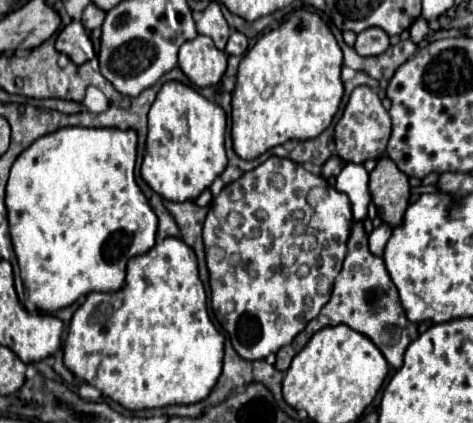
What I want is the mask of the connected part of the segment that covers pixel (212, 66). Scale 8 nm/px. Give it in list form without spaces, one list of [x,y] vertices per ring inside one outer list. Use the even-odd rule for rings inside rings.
[[[197,35],[193,41],[185,41],[179,49],[179,67],[197,87],[217,85],[227,69],[227,57],[219,51],[211,37]]]

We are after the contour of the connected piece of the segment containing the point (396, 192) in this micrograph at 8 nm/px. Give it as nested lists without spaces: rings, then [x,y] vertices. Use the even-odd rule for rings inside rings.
[[[381,157],[375,169],[371,171],[369,191],[377,207],[377,215],[391,229],[401,225],[405,217],[405,209],[409,207],[411,187],[405,173],[401,173],[389,157]]]

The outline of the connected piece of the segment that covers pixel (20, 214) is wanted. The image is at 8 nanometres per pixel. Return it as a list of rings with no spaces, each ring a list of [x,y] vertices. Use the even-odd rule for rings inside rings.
[[[65,127],[39,137],[11,167],[7,183],[7,213],[13,250],[26,291],[25,308],[53,313],[93,291],[117,291],[125,285],[127,261],[155,245],[157,215],[135,183],[135,129]]]

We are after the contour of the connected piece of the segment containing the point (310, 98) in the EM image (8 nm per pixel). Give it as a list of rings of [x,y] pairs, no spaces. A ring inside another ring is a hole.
[[[295,9],[277,29],[265,33],[257,43],[247,51],[239,63],[237,85],[233,91],[233,113],[231,113],[231,137],[233,149],[239,157],[257,159],[267,149],[281,145],[289,139],[315,139],[321,135],[333,121],[341,99],[343,99],[343,81],[341,81],[343,53],[331,33],[329,25],[321,15],[307,9]]]

